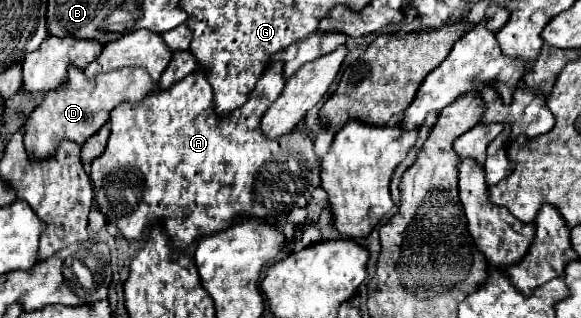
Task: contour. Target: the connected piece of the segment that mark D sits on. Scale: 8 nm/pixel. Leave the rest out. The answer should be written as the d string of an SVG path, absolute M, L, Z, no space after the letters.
M70 65L64 85L60 85L54 91L48 91L44 101L32 111L24 135L26 149L36 153L38 157L48 157L54 153L56 145L62 139L70 139L82 145L110 119L110 111L118 103L142 101L142 97L146 97L156 89L158 83L152 81L152 77L148 77L148 73L140 67L124 67L124 69L100 73L96 77L86 77L82 69Z

